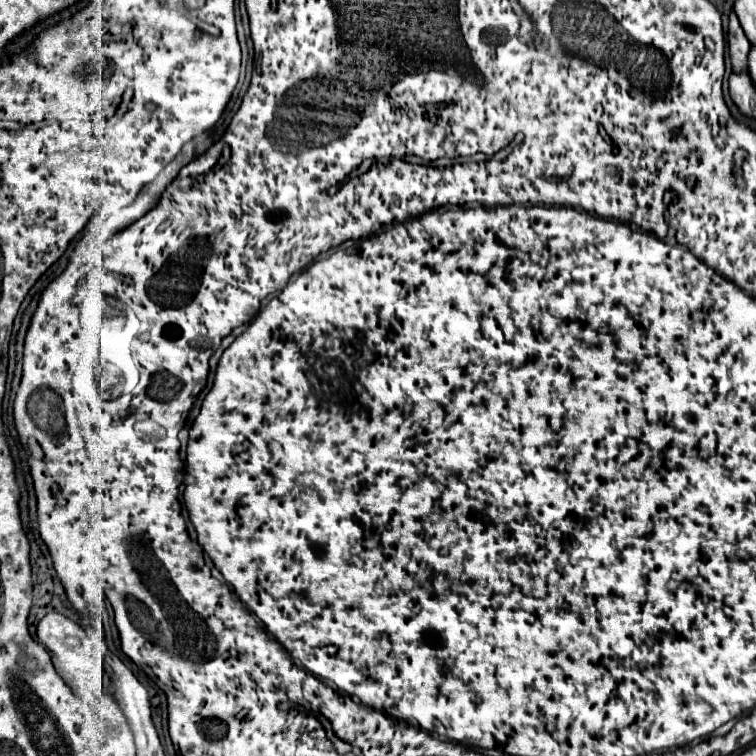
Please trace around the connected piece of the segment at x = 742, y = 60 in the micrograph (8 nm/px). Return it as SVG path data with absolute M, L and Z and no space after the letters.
M731 14L729 20L729 52L731 52L731 62L733 62L733 72L741 74L747 70L747 56L749 56L751 44L741 30L741 24L737 22L737 16Z

